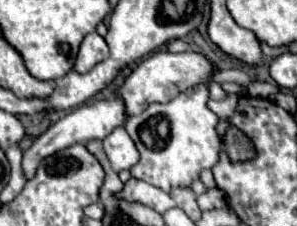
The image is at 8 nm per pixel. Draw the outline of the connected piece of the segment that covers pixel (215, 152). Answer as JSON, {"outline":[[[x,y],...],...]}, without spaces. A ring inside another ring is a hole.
{"outline":[[[195,85],[193,89],[187,89],[185,93],[179,93],[173,101],[161,105],[161,103],[153,103],[149,105],[141,115],[137,117],[127,117],[125,129],[131,135],[131,139],[135,141],[141,159],[137,165],[133,165],[131,175],[135,179],[147,181],[163,191],[171,191],[173,187],[189,187],[193,179],[199,179],[199,171],[203,167],[213,167],[219,159],[219,151],[221,151],[221,139],[215,131],[215,125],[219,121],[219,117],[207,107],[209,101],[209,87],[207,85]],[[151,117],[165,117],[169,121],[169,137],[165,141],[165,145],[161,149],[149,149],[141,137],[139,137],[139,129],[141,125],[151,119]]]}

